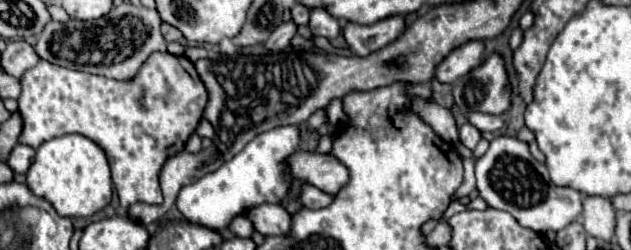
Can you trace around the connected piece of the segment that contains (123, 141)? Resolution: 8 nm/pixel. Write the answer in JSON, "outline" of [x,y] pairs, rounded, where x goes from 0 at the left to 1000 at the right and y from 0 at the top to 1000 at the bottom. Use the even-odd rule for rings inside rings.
{"outline":[[[268,208],[239,216],[217,288],[217,312],[208,312],[204,328],[128,296],[62,240],[55,272],[40,288],[33,344],[30,448],[36,464],[36,528],[30,568],[62,592],[71,560],[100,536],[132,536],[144,552],[170,616],[179,744],[195,840],[214,808],[258,808],[252,680],[268,624],[293,592],[293,568],[309,528],[328,416],[328,360],[306,248]]]}

